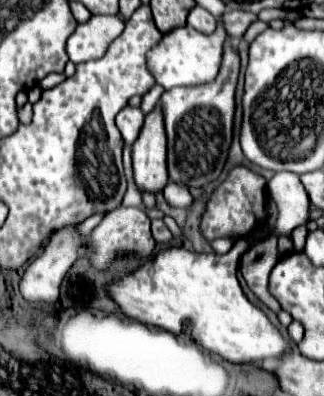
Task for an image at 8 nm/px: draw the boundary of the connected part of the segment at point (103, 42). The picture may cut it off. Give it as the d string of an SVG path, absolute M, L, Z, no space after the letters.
M92 16L88 22L78 24L68 38L68 56L74 64L102 58L108 44L120 36L124 20L120 16Z

